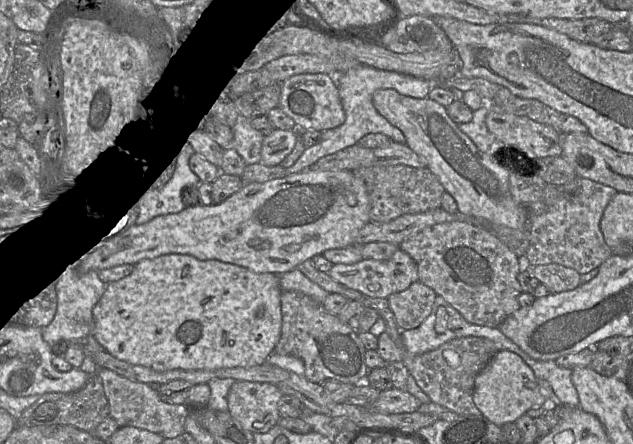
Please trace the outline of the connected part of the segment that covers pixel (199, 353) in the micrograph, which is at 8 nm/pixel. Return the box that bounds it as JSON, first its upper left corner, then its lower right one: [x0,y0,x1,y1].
[92,254,281,371]

